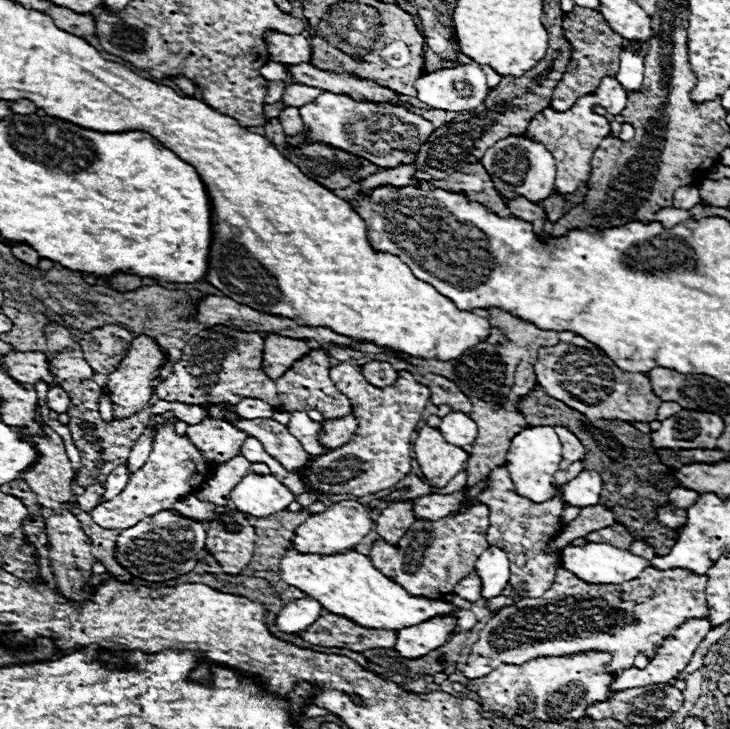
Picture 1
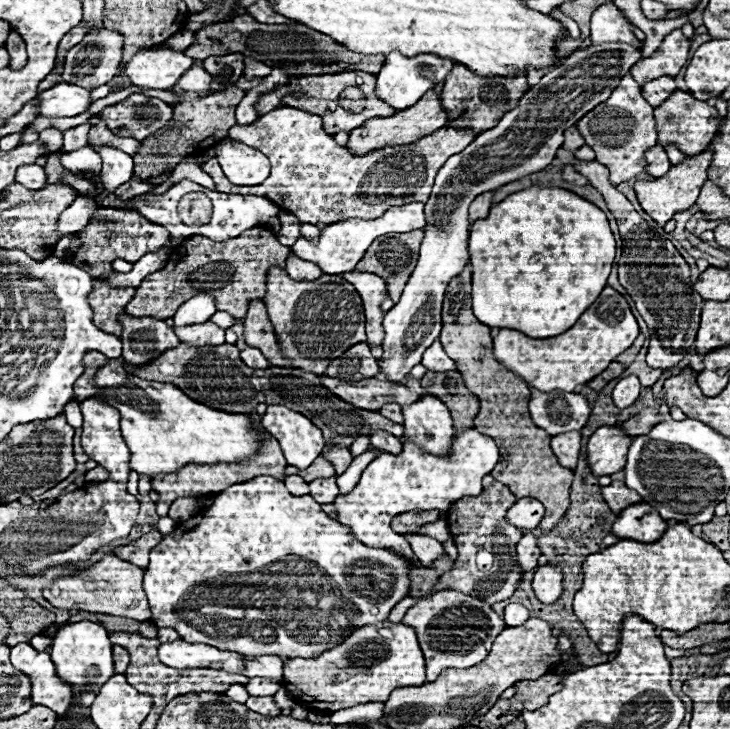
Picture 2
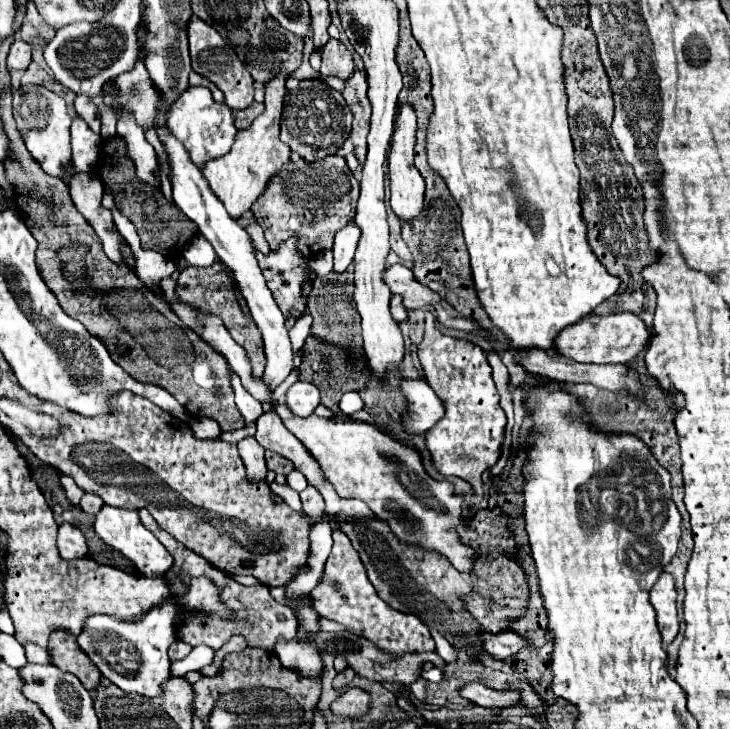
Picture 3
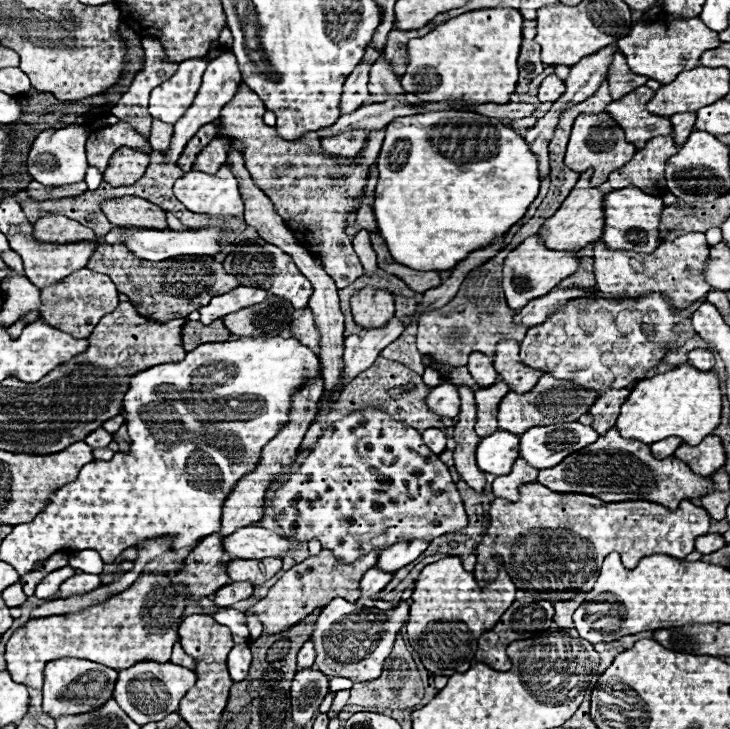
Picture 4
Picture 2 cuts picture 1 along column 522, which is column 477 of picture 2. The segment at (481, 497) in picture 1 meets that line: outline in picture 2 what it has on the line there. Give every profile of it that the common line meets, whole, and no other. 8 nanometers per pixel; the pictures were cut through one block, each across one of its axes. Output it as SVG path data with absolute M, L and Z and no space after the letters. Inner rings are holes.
M492 476L484 478L484 490L476 498L462 498L454 502L448 510L448 526L452 532L452 540L458 546L458 562L454 568L440 578L432 592L438 590L458 590L468 596L476 596L488 604L496 604L500 600L510 598L522 580L522 570L516 566L516 576L508 576L508 564L516 564L516 542L520 542L520 528L512 526L504 520L508 506L518 498L506 488L500 486Z

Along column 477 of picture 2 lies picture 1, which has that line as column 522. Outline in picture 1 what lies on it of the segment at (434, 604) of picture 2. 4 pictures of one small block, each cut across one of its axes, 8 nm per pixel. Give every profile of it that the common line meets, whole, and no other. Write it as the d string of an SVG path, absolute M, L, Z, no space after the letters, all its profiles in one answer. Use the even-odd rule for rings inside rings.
M560 568L556 570L556 578L550 590L544 592L540 598L522 598L512 606L504 606L494 614L486 626L480 630L478 640L472 644L468 660L462 666L462 674L468 680L480 678L496 670L500 664L524 664L530 658L552 658L552 656L568 656L568 654L582 654L582 652L608 652L612 654L612 662L608 662L606 672L620 672L634 666L634 658L644 654L648 660L654 658L656 648L664 644L664 638L672 636L676 626L682 626L686 618L708 618L708 604L706 604L706 580L708 576L696 576L690 570L656 570L646 568L640 578L632 582L624 582L620 586L594 586L582 582L572 572Z

